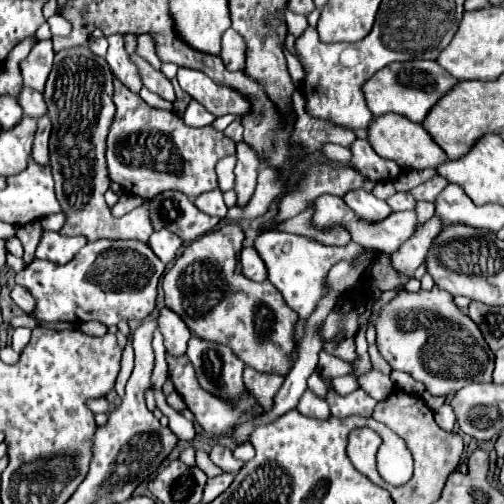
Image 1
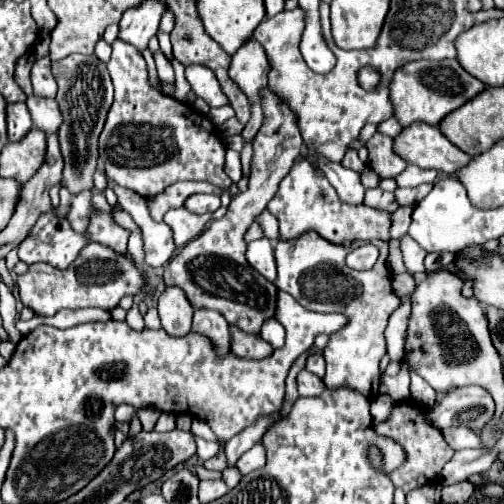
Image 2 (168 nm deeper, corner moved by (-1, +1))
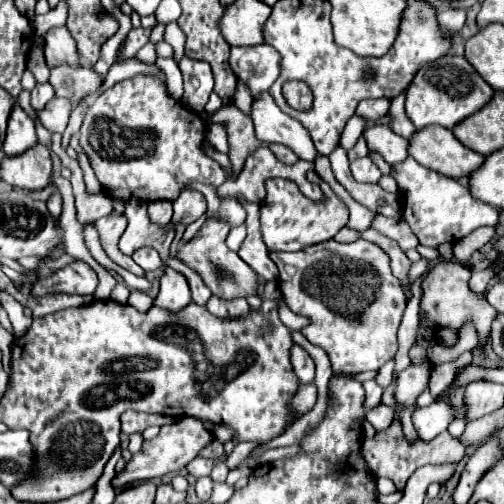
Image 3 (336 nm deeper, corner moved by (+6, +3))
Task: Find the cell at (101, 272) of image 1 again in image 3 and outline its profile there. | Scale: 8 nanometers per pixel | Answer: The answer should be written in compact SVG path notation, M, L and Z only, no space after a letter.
M74 261L54 275L40 279L38 283L32 285L30 295L32 297L42 297L42 295L52 295L52 293L66 293L66 295L94 295L98 287L98 275L96 271L84 263L84 261Z

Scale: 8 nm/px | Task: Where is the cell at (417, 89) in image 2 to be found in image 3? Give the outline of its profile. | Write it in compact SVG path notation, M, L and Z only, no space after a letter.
M444 55L432 63L420 67L416 77L406 89L406 115L416 129L426 125L442 125L452 129L464 117L476 113L490 97L494 89L474 71L474 67L458 55Z

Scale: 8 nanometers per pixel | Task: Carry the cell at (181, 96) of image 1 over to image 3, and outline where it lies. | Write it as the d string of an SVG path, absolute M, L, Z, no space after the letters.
M170 23L166 27L164 41L172 45L172 49L174 49L174 61L178 63L184 57L184 33L180 31L180 27L176 23Z

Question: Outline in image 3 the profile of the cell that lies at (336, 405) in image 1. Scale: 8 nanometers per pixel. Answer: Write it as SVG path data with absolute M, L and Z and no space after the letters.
M334 239L324 245L310 245L294 253L270 253L280 275L278 285L286 305L296 313L310 319L310 325L302 329L304 337L322 347L332 363L334 373L356 375L370 369L380 369L388 359L396 355L396 331L402 321L406 307L406 297L402 293L400 281L392 275L388 255L374 243L358 239L354 243L336 243Z

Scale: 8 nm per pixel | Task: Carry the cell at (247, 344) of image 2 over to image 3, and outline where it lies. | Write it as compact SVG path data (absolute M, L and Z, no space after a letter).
M210 297L206 309L220 317L220 319L240 319L250 315L250 305L246 299L236 299L236 301L224 301L218 297Z

